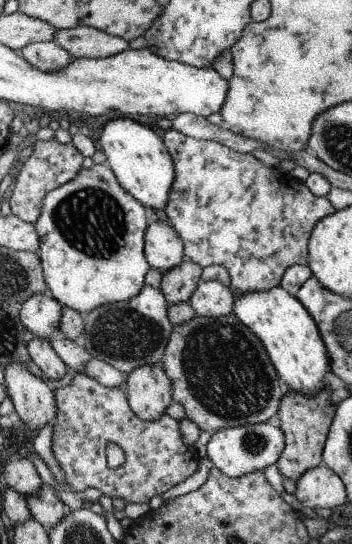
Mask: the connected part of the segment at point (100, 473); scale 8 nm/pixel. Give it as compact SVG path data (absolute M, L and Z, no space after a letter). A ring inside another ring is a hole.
M77 373L73 380L54 391L57 404L57 418L53 430L52 452L64 472L69 492L84 492L87 488L100 490L103 496L123 499L126 504L148 504L157 495L163 495L179 482L187 480L197 470L199 462L195 450L189 450L187 442L181 440L179 422L171 416L161 416L155 422L145 422L132 412L127 394L120 388L109 388L85 374ZM113 442L125 452L125 462L118 468L107 466L105 448Z

